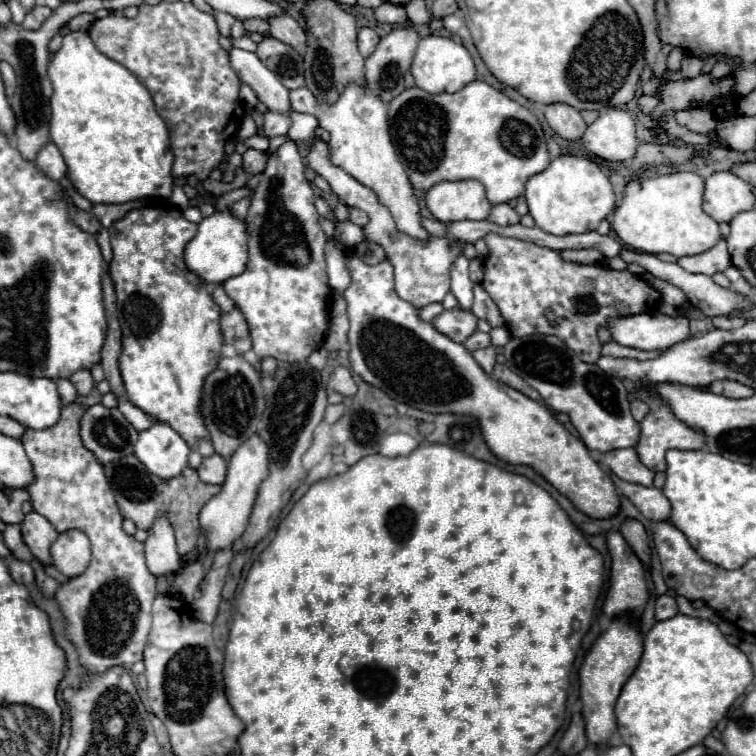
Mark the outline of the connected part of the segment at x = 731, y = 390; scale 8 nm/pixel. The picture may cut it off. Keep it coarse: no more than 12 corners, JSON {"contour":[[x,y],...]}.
{"contour":[[719,380],[709,390],[727,398],[749,398],[753,388]]}

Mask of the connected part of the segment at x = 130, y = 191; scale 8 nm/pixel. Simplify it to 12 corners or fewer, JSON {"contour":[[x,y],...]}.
{"contour":[[87,32],[49,62],[51,140],[93,204],[171,196],[151,94]]}

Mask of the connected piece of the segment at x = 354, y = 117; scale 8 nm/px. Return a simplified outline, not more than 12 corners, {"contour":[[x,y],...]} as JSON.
{"contour":[[349,84],[297,112],[331,132],[331,162],[377,194],[397,230],[427,244],[415,188],[391,144],[387,106]]}

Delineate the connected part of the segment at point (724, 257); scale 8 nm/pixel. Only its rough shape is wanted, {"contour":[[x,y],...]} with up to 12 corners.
{"contour":[[721,224],[723,240],[677,264],[691,274],[713,276],[731,266],[725,246],[729,224]]}

